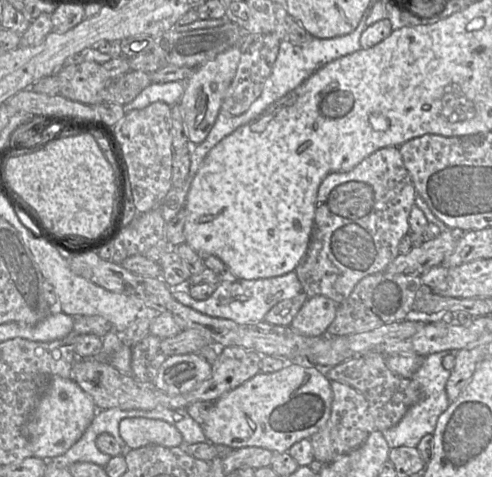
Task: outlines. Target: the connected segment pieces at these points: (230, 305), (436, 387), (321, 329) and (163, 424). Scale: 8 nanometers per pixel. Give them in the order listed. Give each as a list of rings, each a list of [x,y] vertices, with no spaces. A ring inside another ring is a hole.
[[[291,271],[282,276],[260,278],[260,279],[237,279],[234,282],[219,282],[213,294],[205,300],[197,300],[189,295],[189,289],[183,284],[180,288],[173,288],[173,297],[185,306],[193,308],[211,317],[232,320],[239,324],[251,324],[263,321],[267,312],[277,303],[285,299],[290,299],[302,292],[302,285],[295,271]]]
[[[445,350],[426,356],[423,364],[412,375],[411,380],[416,382],[421,388],[421,400],[411,406],[395,426],[380,431],[390,449],[401,446],[416,447],[423,436],[434,433],[439,416],[450,404],[446,395],[445,386],[451,371],[446,370],[442,366],[442,359],[449,354],[455,356],[456,352]]]
[[[323,295],[309,297],[292,320],[292,329],[305,336],[325,335],[335,318],[337,305]]]
[[[124,418],[119,423],[119,433],[131,449],[146,445],[179,447],[184,443],[180,431],[174,425],[160,419]]]

